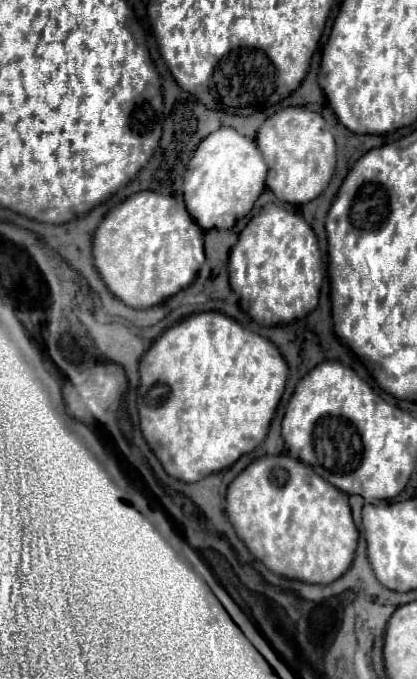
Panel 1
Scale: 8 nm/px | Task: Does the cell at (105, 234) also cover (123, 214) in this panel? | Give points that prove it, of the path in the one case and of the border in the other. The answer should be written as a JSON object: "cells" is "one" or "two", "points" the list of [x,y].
{"cells":"one","points":[[105,233]]}

